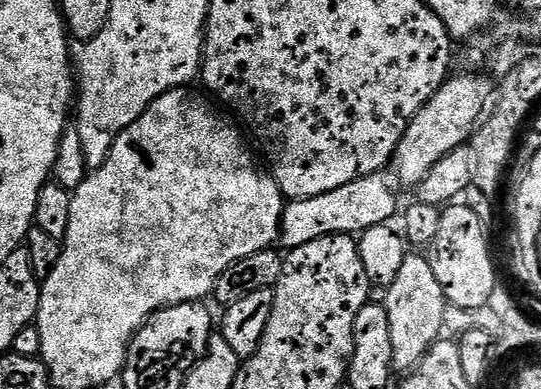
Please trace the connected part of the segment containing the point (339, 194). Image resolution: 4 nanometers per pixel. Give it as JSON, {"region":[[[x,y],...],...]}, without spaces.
{"region":[[[383,172],[370,174],[349,184],[341,184],[341,188],[333,192],[321,192],[321,196],[288,201],[283,207],[281,242],[287,245],[288,251],[292,251],[301,244],[309,244],[309,240],[321,240],[321,236],[361,236],[369,228],[388,225],[392,221],[390,218],[394,216],[395,209],[397,214],[400,206],[399,198],[395,195],[396,183],[390,177],[387,179],[385,175]]]}

